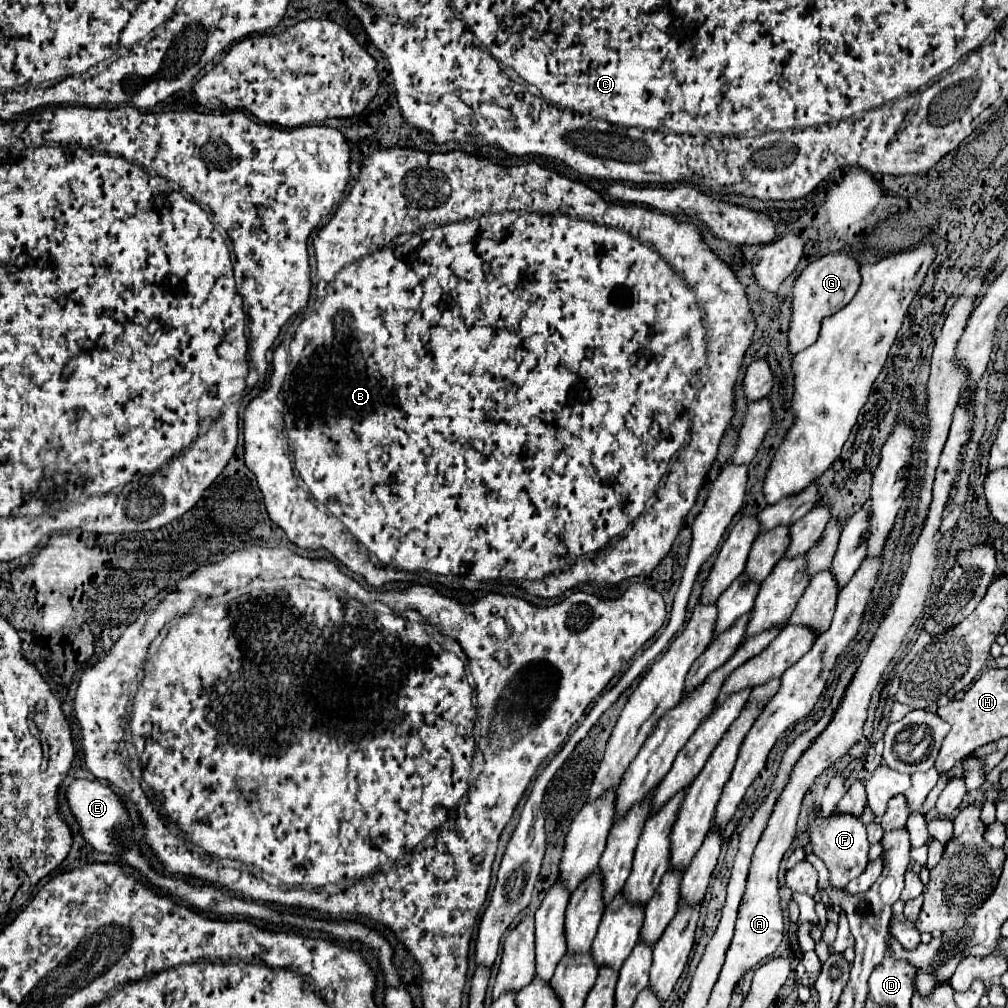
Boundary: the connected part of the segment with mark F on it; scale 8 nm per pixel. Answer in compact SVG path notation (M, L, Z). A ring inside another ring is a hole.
M820 811L812 813L808 817L808 835L810 835L810 845L812 853L820 857L828 871L830 871L830 883L832 887L842 887L850 883L854 877L862 875L866 865L868 865L868 849L870 843L866 839L866 827L860 821L860 817L846 815L846 813L832 813L824 817Z

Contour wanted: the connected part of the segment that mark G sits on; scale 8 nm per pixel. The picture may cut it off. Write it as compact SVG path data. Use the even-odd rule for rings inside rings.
M828 253L814 263L810 263L800 277L794 283L794 299L792 299L792 321L788 331L788 343L790 351L798 353L812 343L816 343L820 335L820 325L826 315L834 315L844 305L850 303L850 299L856 295L860 287L860 265L854 257L846 253Z

